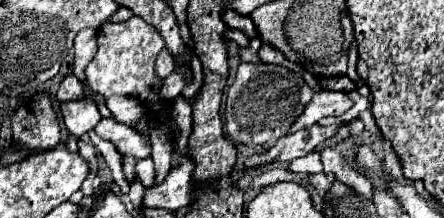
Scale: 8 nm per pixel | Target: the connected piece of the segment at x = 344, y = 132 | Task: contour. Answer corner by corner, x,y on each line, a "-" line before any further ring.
341,124
341,126
342,127
339,128
339,130
337,131
336,135
334,135
333,137
325,140
325,142
322,142
321,144
319,144
315,148
315,151
320,152
326,147
330,147
330,148
335,149
335,146
339,142
341,142
343,140
346,140
350,136
349,126
348,126
348,124

